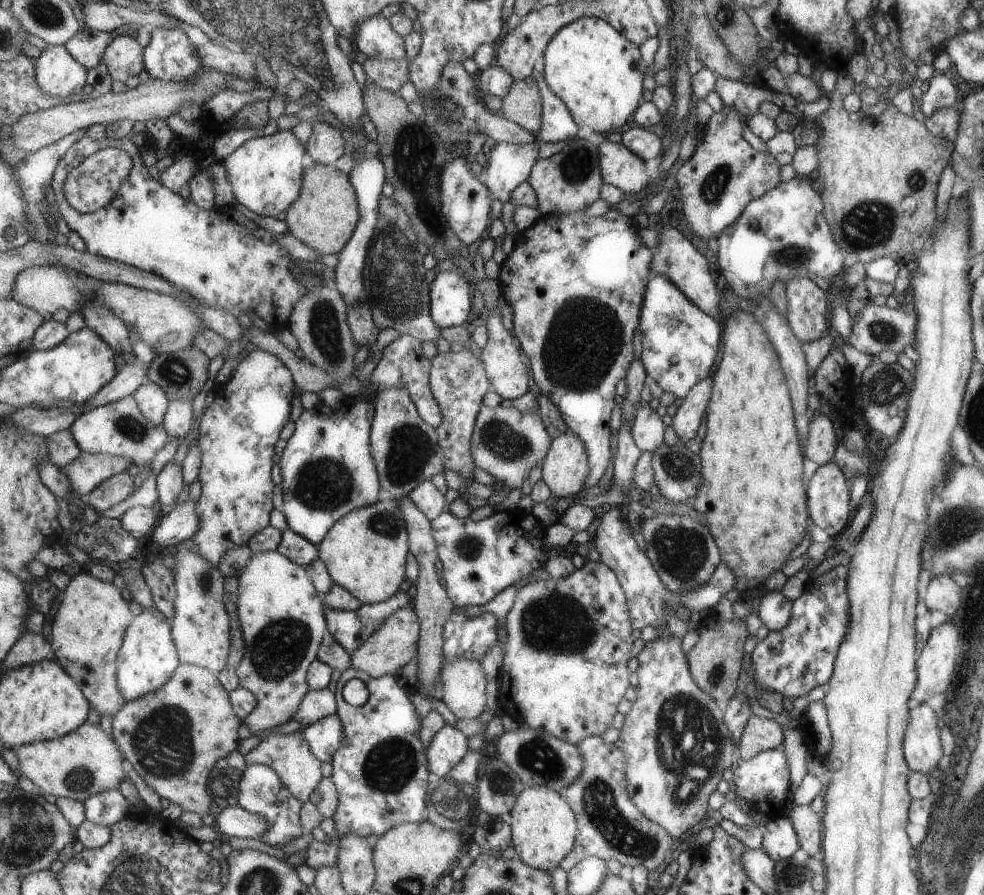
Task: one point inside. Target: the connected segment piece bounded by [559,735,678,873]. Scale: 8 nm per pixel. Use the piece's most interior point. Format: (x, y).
(610, 827)

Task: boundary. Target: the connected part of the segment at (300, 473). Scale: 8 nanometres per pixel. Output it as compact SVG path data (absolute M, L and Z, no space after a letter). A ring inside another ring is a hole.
M344 394L340 408L329 408L323 404L317 414L313 411L302 412L295 422L293 434L286 441L278 460L282 475L283 513L289 528L313 544L320 545L339 519L355 509L374 505L384 496L376 460L372 455L371 435L375 413L373 402L356 401L355 397Z

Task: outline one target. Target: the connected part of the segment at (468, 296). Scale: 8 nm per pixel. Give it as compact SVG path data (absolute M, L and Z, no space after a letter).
M437 271L432 282L432 315L440 328L465 325L472 318L473 286L457 272Z

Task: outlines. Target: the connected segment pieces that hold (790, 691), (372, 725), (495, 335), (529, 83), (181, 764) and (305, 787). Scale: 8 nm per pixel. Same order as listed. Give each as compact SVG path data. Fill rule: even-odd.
M839 565L822 576L810 579L804 586L802 594L796 598L790 608L790 620L785 627L776 631L769 631L753 651L749 654L753 664L752 679L762 685L766 691L780 693L782 697L793 698L806 697L809 690L815 686L827 684L832 675L832 664L849 622L849 599L846 591L848 566Z
M353 668L341 674L335 693L338 700L338 715L344 724L342 747L332 762L331 777L335 781L340 800L339 808L333 818L335 830L339 835L357 833L365 838L369 834L374 834L379 838L400 824L425 821L430 794L430 762L427 756L428 748L425 748L418 735L422 727L422 719L415 712L415 706L409 701L408 695L398 688L391 675L374 679L366 672ZM351 678L358 678L369 690L368 700L360 707L347 704L347 700L343 698L343 686Z
M499 307L489 314L487 326L489 328L490 337L485 348L481 351L483 362L486 363L488 377L492 382L491 390L499 394L501 398L504 398L505 403L510 403L530 391L529 380L531 380L531 376L527 374L527 364L525 364L523 354L521 354L521 342L516 338L516 335L503 329L501 309L499 309Z
M533 76L516 79L510 93L502 98L500 113L519 123L529 134L540 138L543 124L544 100L538 80Z
M181 663L167 684L127 702L113 716L112 736L125 758L161 797L181 806L180 811L214 815L217 808L209 794L211 770L219 758L237 750L242 723L218 673Z
M303 728L297 732L280 734L269 733L264 736L260 743L244 758L247 766L262 765L275 769L280 774L283 784L293 793L295 798L306 803L310 800L315 789L321 784L323 778L323 761L312 751L308 740L303 734Z

